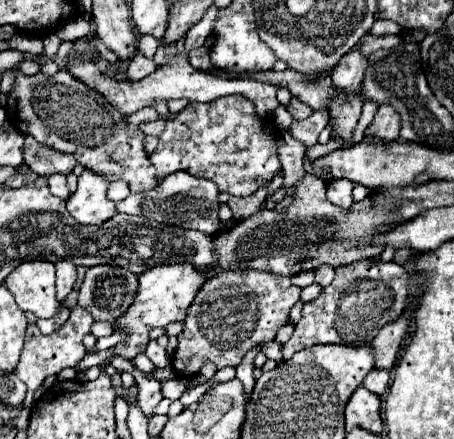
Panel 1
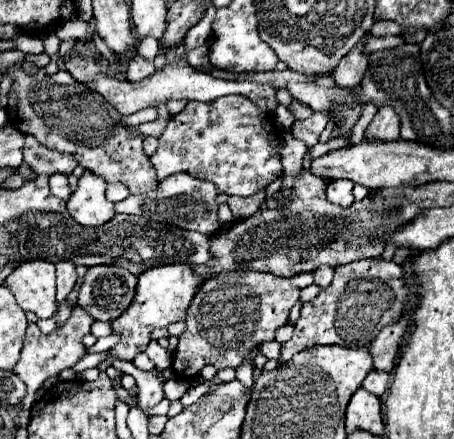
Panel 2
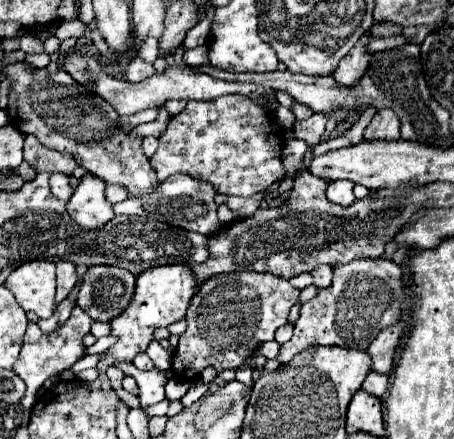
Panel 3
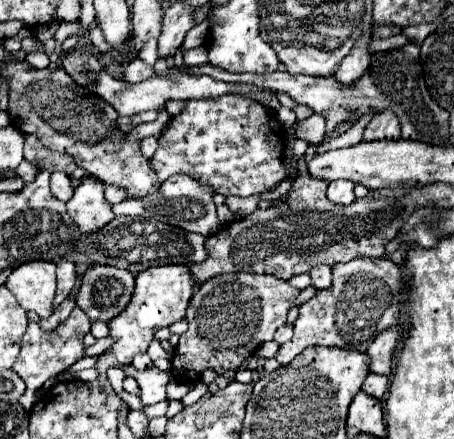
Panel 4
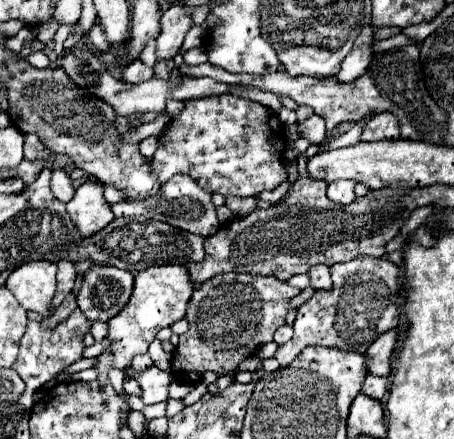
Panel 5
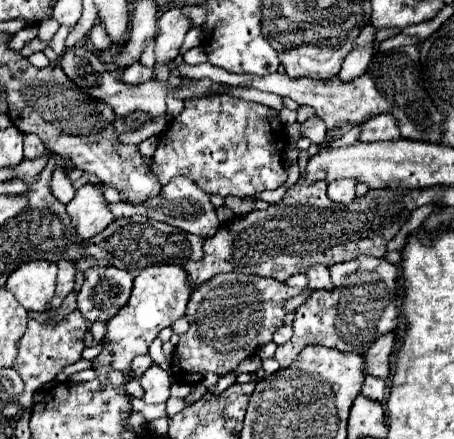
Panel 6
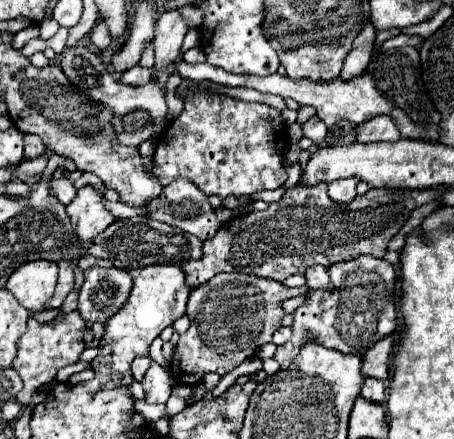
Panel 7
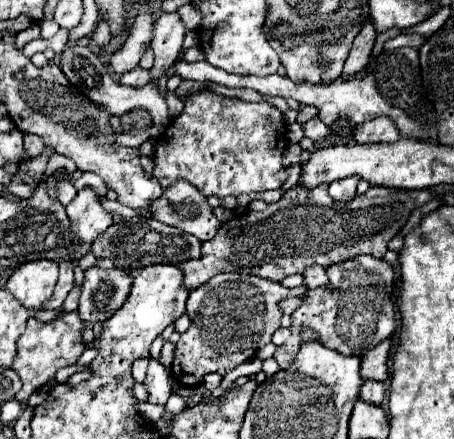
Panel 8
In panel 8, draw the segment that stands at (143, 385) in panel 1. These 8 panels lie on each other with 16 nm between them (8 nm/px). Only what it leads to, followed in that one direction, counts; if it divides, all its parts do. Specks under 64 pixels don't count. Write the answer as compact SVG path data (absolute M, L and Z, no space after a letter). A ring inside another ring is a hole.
M152 358L148 364L148 374L146 374L146 382L144 382L144 386L150 392L148 402L164 406L170 397L170 382L172 382L170 370Z

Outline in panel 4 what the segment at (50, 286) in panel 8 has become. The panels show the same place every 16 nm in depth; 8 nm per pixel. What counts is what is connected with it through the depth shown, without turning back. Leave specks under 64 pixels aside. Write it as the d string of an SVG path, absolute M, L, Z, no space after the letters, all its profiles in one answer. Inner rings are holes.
M46 260L26 262L8 276L6 288L16 296L24 310L32 310L40 318L48 318L54 312L56 264Z

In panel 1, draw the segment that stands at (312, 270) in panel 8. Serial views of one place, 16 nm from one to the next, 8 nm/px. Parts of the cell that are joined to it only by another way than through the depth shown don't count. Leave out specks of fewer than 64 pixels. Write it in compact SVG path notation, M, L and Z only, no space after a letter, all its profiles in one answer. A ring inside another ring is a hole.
M320 266L320 268L314 270L314 276L316 276L314 282L320 284L322 288L326 288L332 282L332 278L334 278L334 268L332 266Z

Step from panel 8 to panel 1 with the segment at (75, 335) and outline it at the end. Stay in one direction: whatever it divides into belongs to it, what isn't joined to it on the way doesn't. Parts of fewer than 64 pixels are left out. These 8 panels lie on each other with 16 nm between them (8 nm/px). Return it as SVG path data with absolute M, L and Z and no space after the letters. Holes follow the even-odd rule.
M76 306L70 314L70 318L66 320L66 324L62 328L58 328L58 332L52 332L48 336L44 336L36 324L28 324L28 330L26 330L26 340L24 340L24 348L22 348L22 356L20 356L20 362L14 370L16 376L20 376L20 380L28 386L28 392L26 392L26 398L24 398L24 408L30 408L32 406L32 398L34 398L34 392L38 390L38 386L48 378L48 376L56 376L60 370L64 368L70 368L70 366L76 366L84 356L86 356L86 348L82 344L82 338L86 334L90 334L90 326L92 326L94 318L88 316L88 312L82 308L82 306Z

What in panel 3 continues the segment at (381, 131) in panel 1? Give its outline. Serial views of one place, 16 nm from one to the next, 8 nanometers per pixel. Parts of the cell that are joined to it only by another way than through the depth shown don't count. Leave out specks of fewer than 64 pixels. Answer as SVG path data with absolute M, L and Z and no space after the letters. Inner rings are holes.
M378 110L364 130L364 140L398 140L400 138L400 120L390 110Z

